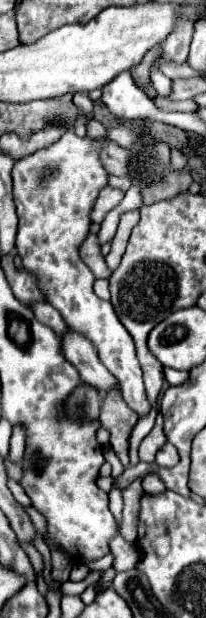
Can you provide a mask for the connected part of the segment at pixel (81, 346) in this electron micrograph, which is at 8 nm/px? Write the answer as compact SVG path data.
M71 330L61 342L65 358L79 370L79 376L85 384L99 388L101 394L107 394L119 386L117 378L101 364L93 344L85 336Z

